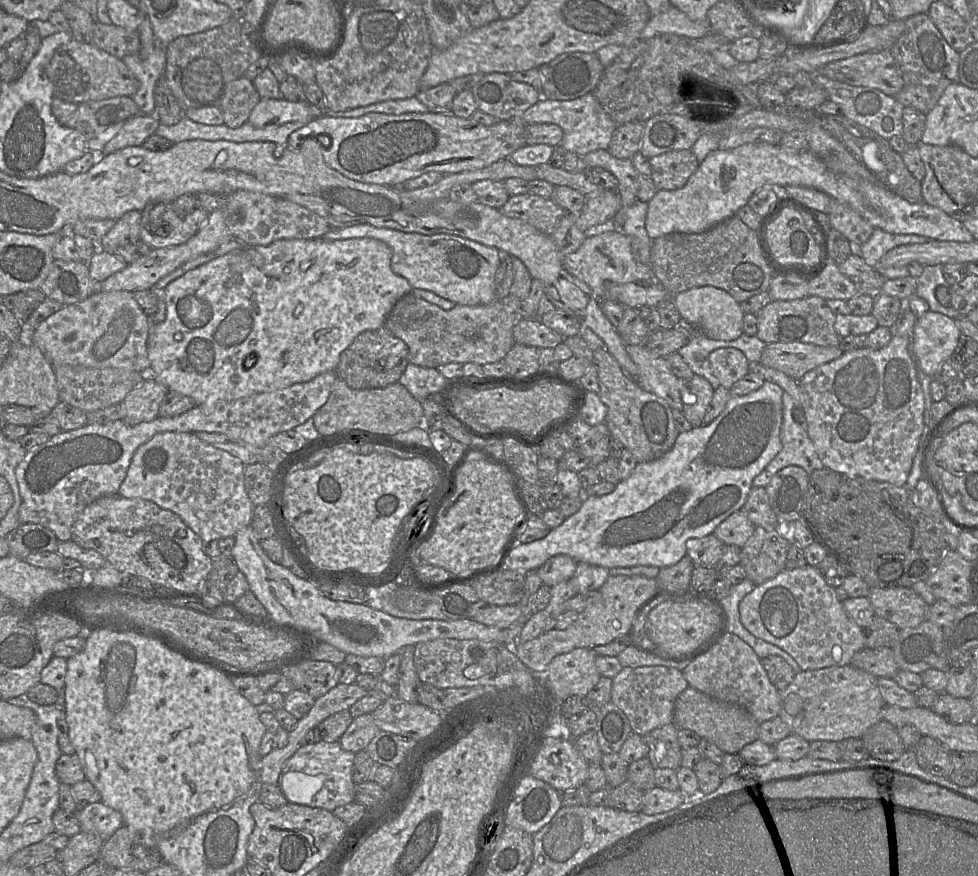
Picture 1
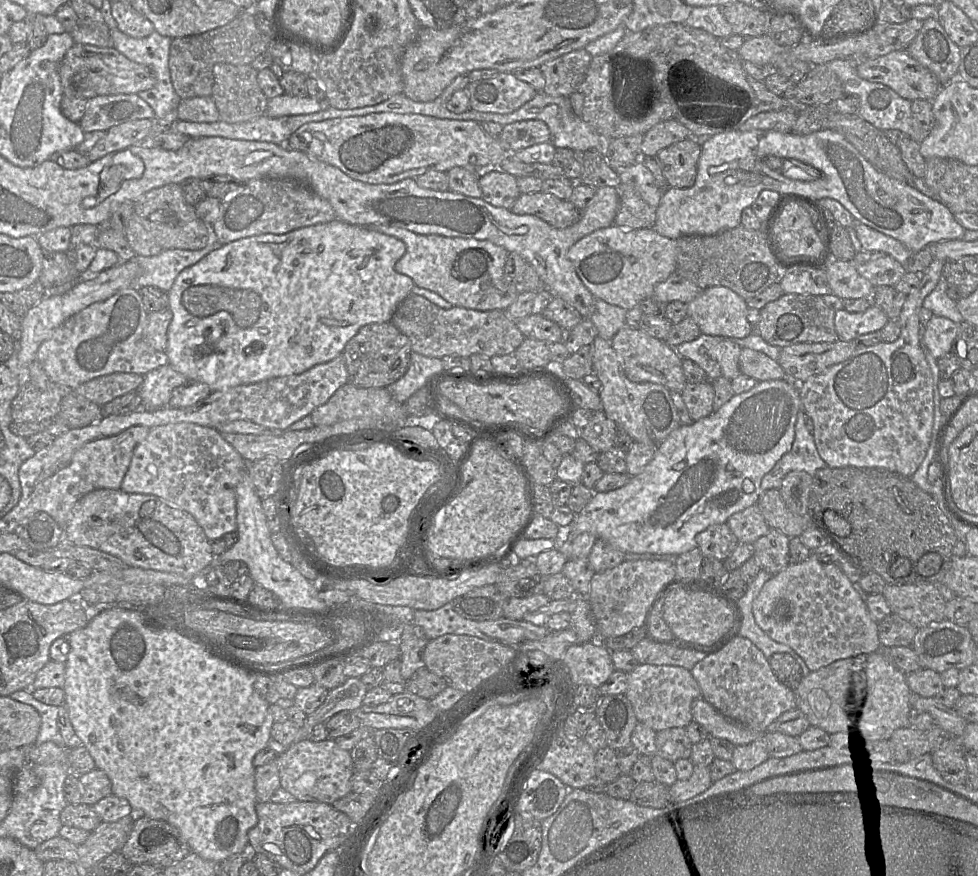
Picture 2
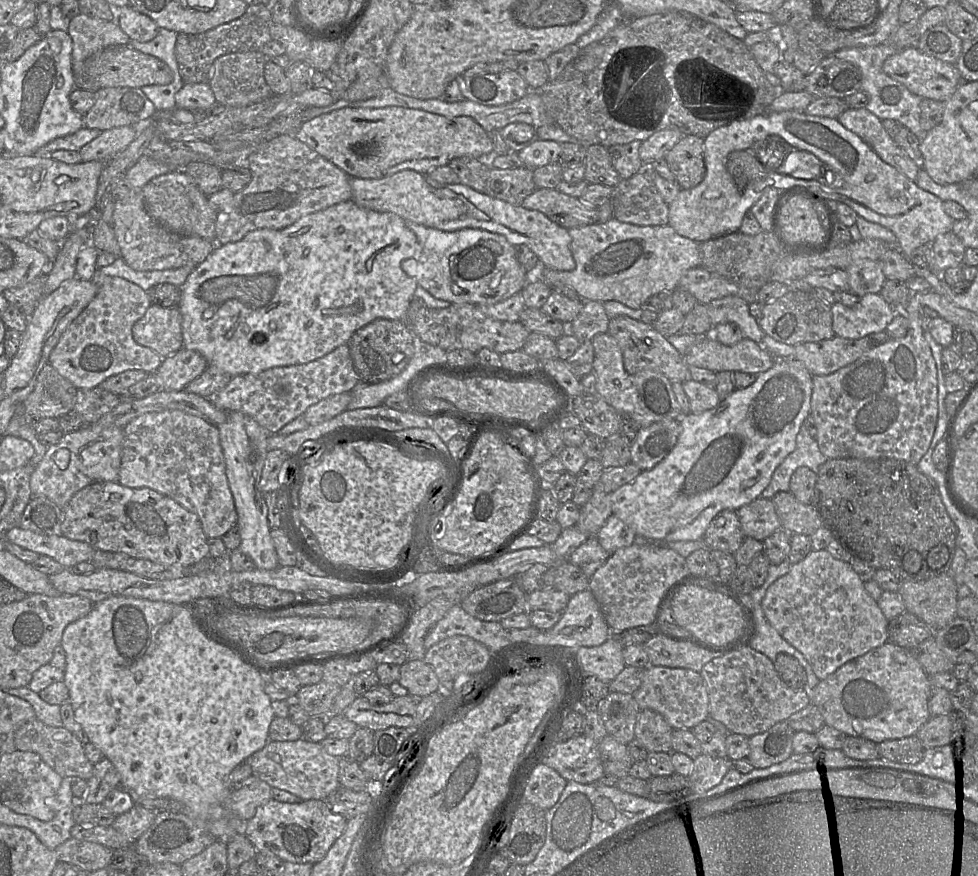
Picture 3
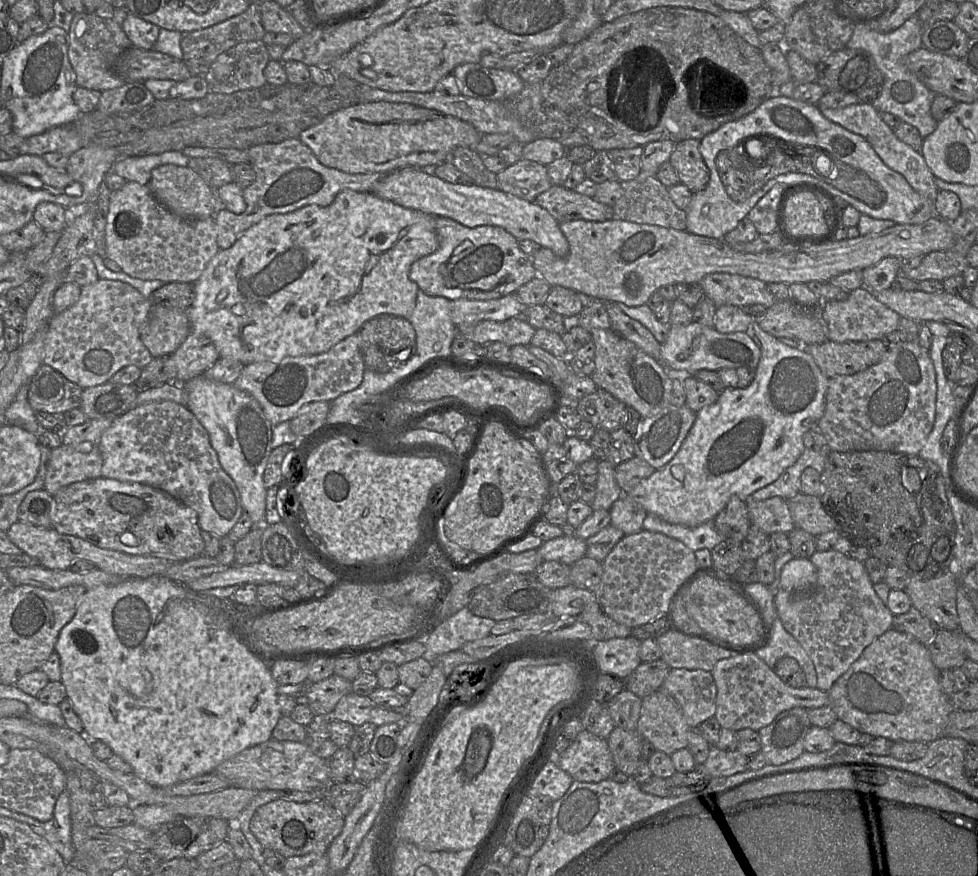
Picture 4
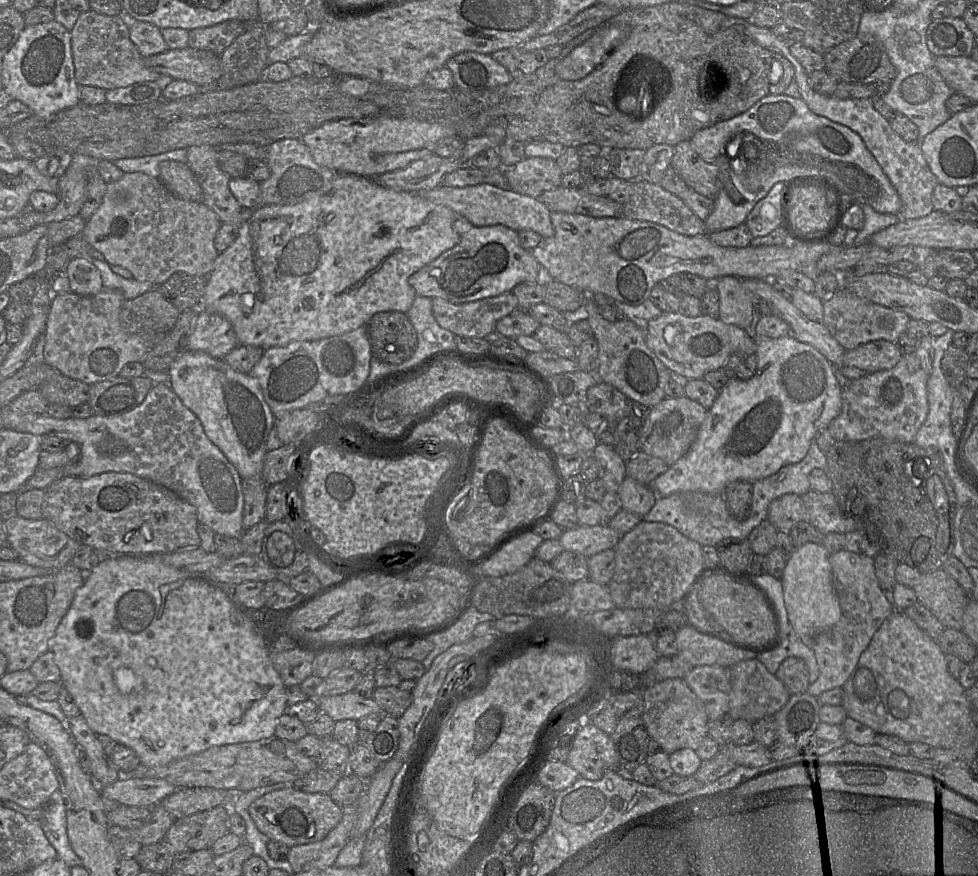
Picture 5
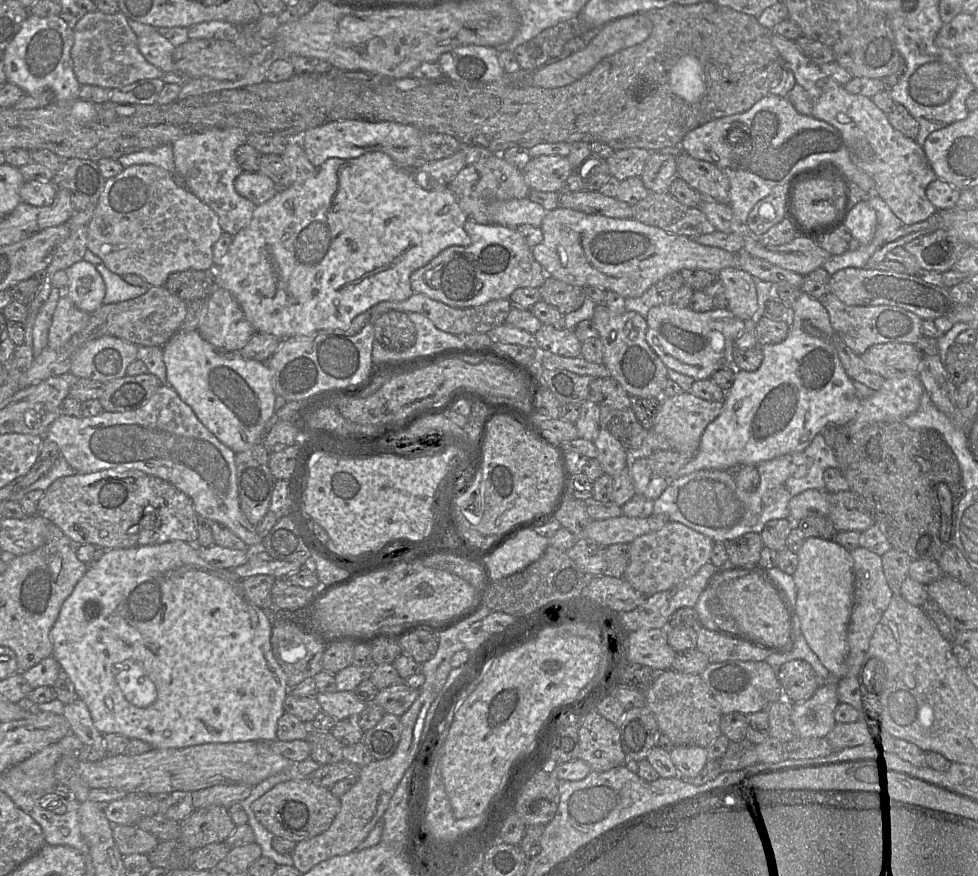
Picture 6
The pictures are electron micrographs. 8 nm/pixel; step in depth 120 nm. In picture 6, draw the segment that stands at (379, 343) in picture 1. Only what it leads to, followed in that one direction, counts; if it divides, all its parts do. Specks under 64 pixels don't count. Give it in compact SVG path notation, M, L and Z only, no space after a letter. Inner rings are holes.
M389 310L374 322L374 338L390 351L405 351L416 340L416 328L406 312Z

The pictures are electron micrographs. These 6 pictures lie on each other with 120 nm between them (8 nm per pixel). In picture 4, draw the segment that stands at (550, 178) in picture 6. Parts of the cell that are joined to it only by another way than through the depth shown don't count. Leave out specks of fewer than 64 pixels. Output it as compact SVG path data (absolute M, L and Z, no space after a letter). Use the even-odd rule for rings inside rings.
M520 159L497 173L497 179L497 189L528 201L534 201L552 186L546 165L526 159Z

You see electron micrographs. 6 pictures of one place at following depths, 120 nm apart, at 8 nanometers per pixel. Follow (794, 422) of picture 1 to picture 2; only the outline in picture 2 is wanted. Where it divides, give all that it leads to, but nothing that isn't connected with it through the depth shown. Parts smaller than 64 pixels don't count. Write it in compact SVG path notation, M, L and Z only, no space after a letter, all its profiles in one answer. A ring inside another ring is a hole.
M801 409L797 415L792 449L762 478L761 491L763 493L770 489L779 489L783 479L791 471L805 471L813 476L817 470L826 466L817 451L813 434L806 428L804 411Z

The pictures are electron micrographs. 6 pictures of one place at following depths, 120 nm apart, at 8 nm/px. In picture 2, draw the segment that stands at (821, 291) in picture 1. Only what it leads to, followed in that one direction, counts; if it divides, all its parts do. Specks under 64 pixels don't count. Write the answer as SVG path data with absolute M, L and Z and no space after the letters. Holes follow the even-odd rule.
M833 259L825 269L832 294L840 299L871 298L875 287L862 277L852 261Z

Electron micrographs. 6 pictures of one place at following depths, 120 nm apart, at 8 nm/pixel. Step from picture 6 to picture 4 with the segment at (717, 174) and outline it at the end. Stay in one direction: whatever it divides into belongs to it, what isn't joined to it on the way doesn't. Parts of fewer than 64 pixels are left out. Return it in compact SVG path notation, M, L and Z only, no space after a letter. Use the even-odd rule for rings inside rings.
M696 139L676 142L668 161L676 171L680 183L692 194L704 190L710 179L710 171L699 151L699 144Z

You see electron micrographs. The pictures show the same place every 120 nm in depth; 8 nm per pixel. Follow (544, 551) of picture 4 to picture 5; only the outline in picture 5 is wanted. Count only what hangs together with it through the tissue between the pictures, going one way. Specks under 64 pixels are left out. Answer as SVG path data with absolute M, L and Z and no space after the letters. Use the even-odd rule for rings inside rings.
M607 523L594 526L581 526L563 530L559 542L564 550L578 552L586 557L613 549L619 542L620 535Z

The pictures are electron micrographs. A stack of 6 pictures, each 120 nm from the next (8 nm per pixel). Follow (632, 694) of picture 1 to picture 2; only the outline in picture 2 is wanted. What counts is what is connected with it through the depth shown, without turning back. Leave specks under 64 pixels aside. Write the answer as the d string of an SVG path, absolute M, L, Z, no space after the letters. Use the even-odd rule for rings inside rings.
M638 664L628 673L625 696L630 701L638 722L654 731L668 728L685 728L693 721L692 703L701 698L701 690L691 672L685 668L669 665Z

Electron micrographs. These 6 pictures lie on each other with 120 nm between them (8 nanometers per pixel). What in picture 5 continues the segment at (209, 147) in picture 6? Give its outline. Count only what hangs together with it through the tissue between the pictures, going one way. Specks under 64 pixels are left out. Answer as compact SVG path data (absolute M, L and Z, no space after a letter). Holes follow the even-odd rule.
M211 145L191 146L187 148L186 162L203 190L203 203L212 209L219 217L221 223L231 222L242 211L243 207L236 200L229 189L231 177L224 172L218 162L218 149Z

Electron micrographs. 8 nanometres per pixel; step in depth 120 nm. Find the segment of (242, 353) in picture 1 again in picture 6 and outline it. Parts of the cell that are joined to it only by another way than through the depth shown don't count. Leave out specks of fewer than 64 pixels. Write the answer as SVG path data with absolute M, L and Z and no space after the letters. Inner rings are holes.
M368 152L351 159L328 158L313 177L279 189L271 199L255 207L250 222L233 236L222 262L214 266L216 287L224 288L233 295L256 332L284 339L309 335L318 330L345 330L357 315L379 302L408 299L414 293L410 285L411 273L426 265L443 249L452 245L470 245L471 239L463 227L467 219L447 186L434 190L423 189L416 183L412 170L398 167L384 152Z

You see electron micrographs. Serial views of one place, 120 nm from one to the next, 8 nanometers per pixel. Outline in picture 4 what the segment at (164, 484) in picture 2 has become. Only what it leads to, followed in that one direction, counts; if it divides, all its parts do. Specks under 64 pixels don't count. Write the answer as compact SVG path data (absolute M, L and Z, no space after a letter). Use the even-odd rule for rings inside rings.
M172 401L136 405L113 419L111 426L101 435L97 447L103 459L101 477L142 483L167 493L197 512L198 524L203 531L220 538L227 536L243 512L233 479L221 467L207 430L187 406Z

